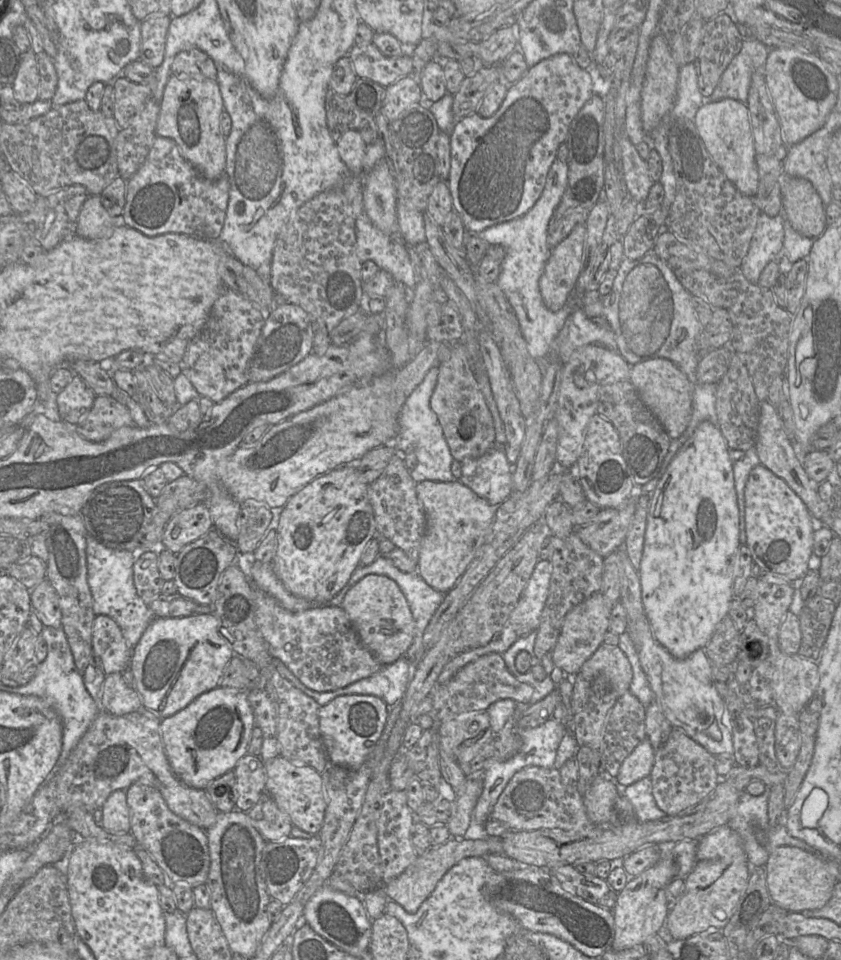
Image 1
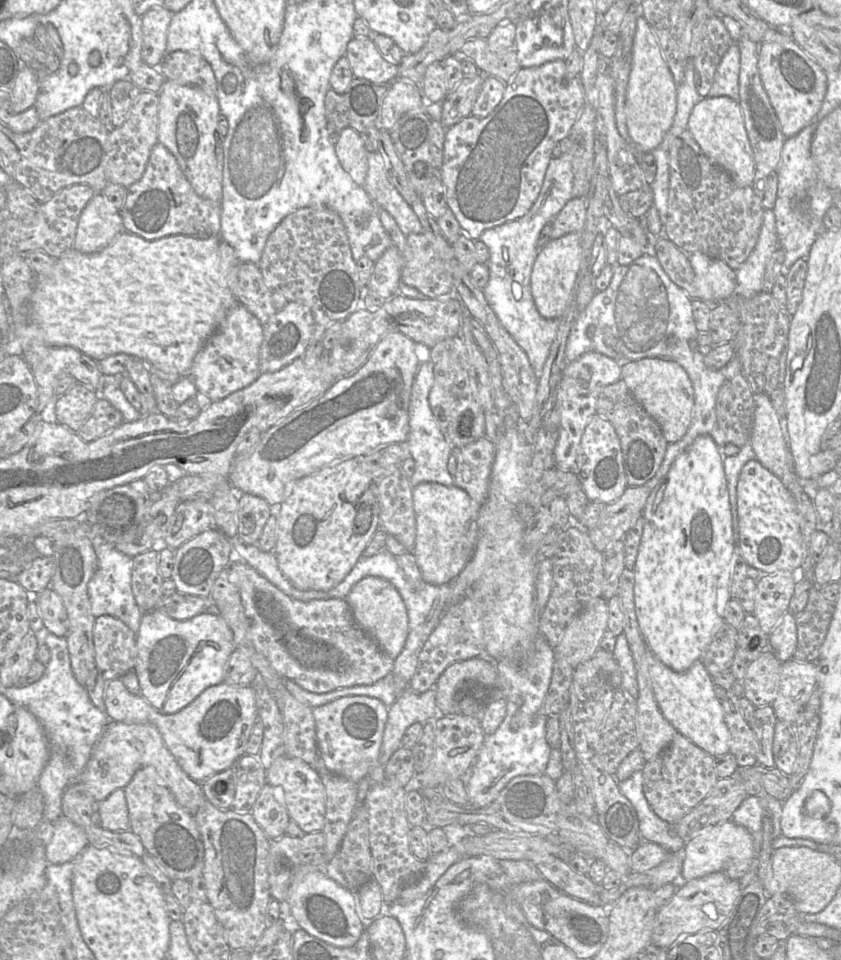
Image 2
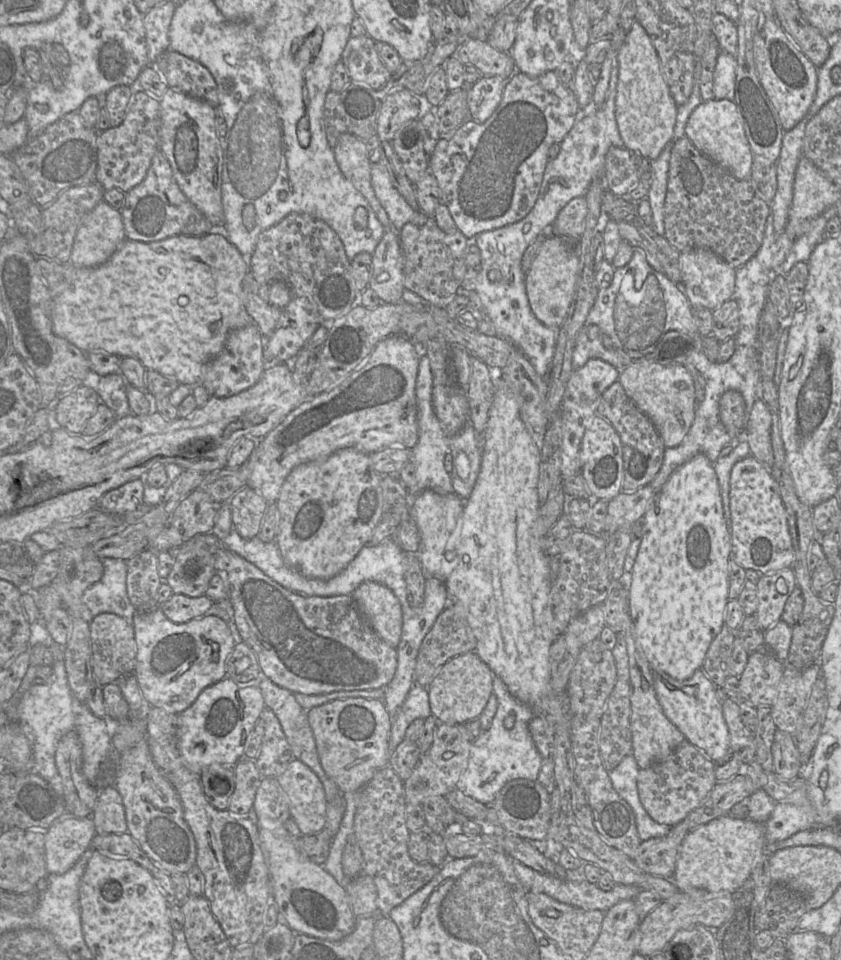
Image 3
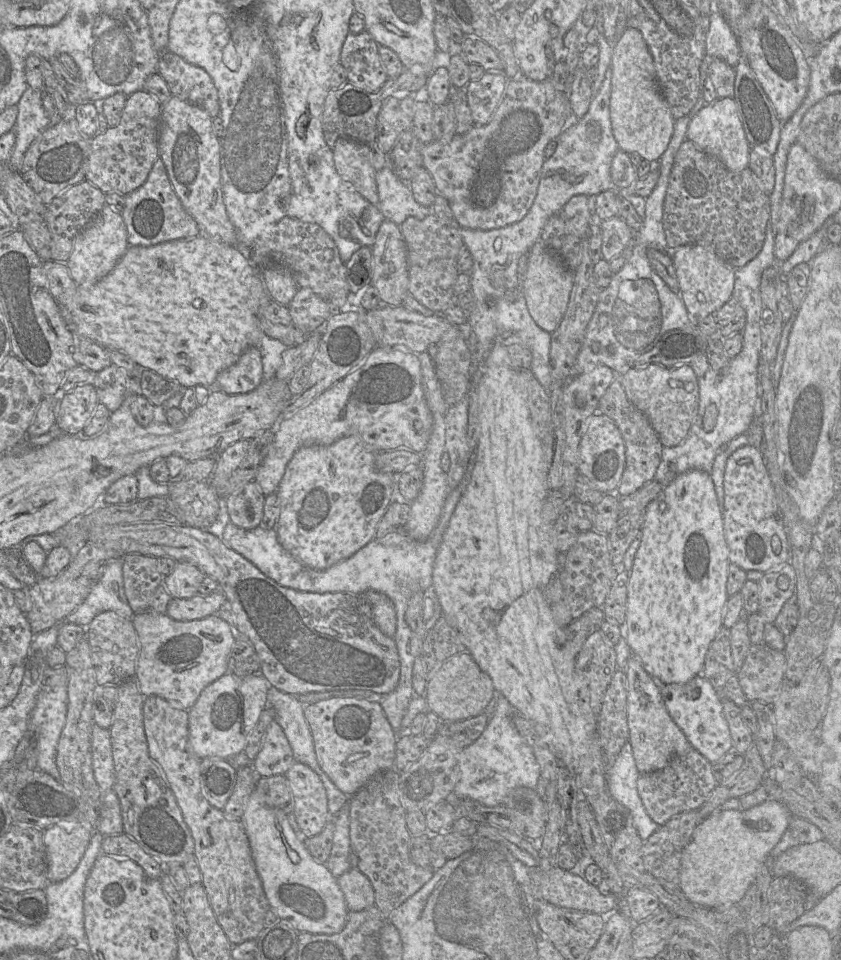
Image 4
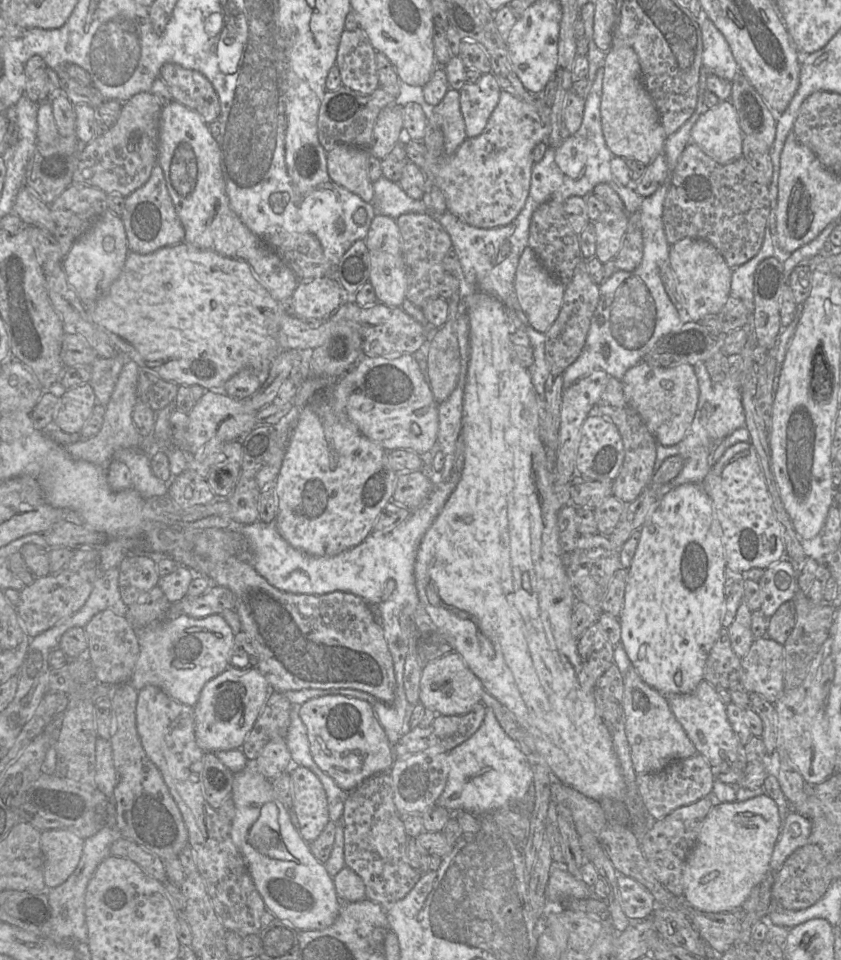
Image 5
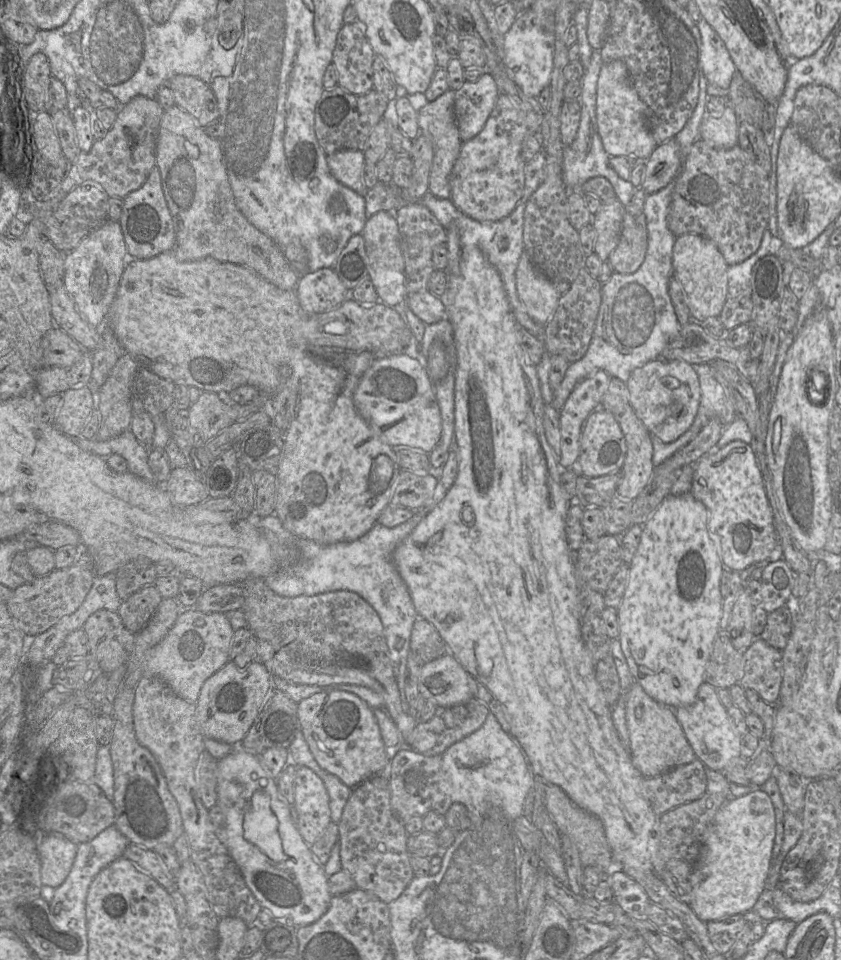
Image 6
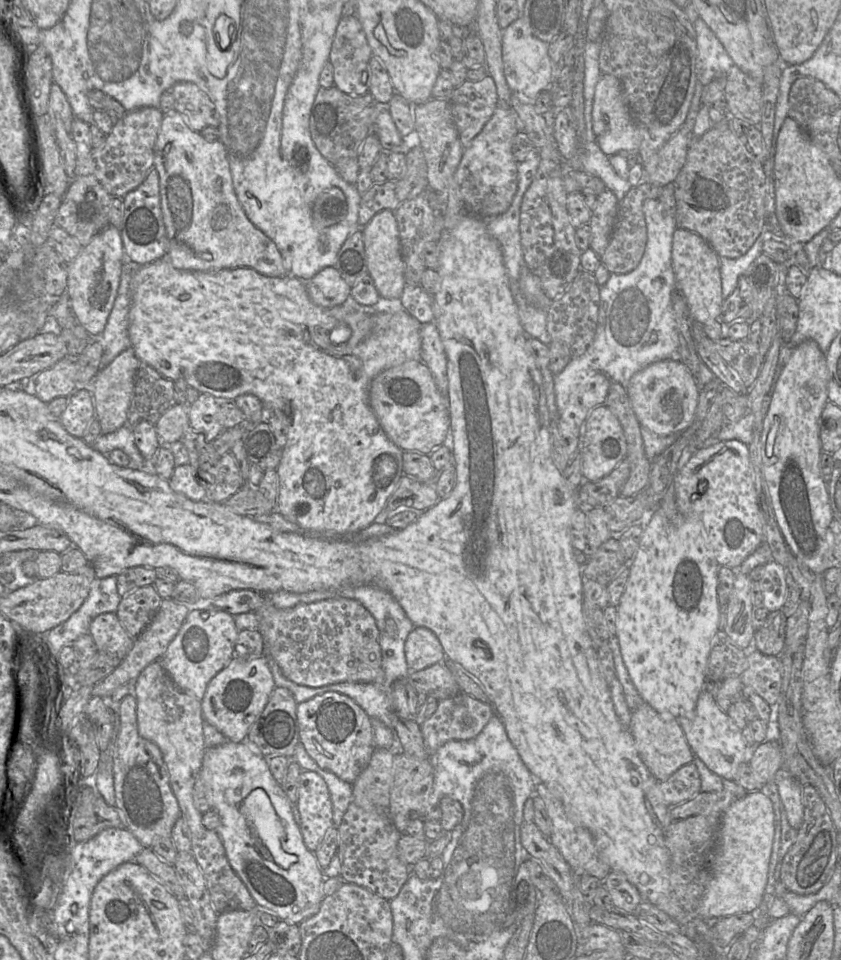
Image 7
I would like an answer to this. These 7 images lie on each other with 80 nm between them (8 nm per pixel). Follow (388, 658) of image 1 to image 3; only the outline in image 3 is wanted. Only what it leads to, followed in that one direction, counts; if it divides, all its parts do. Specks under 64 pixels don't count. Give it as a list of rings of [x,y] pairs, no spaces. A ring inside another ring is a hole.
[[[374,581],[361,583],[351,594],[358,610],[374,631],[397,649],[401,640],[403,613],[391,589]]]

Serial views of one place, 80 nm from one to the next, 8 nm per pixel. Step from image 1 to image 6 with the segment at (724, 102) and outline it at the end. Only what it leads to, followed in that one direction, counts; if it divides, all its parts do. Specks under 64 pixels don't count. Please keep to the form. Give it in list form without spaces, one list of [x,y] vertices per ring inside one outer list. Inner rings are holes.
[[[729,104],[719,117],[705,117],[699,129],[699,138],[713,146],[729,149],[738,145],[738,125],[736,113]]]

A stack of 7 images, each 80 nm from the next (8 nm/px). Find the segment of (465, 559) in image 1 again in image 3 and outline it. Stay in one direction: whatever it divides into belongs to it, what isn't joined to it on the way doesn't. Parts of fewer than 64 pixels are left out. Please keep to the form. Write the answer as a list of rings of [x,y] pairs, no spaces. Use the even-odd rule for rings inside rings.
[[[424,490],[411,500],[410,515],[414,519],[421,536],[420,549],[417,553],[421,566],[427,577],[443,581],[441,573],[442,560],[445,558],[445,547],[454,531],[457,520],[463,515],[465,501],[455,493],[440,495],[432,490]]]

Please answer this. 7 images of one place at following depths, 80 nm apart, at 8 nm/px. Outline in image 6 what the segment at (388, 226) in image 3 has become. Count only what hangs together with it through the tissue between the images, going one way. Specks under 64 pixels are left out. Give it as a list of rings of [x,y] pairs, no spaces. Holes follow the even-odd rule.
[[[338,150],[327,156],[327,164],[332,176],[344,186],[354,190],[363,197],[369,189],[363,181],[365,164],[361,150]]]

